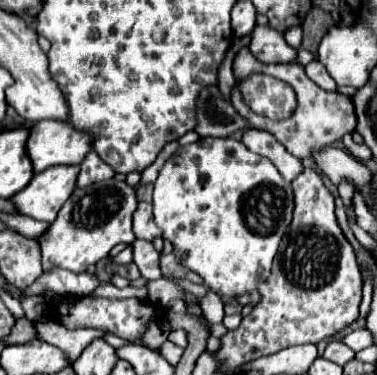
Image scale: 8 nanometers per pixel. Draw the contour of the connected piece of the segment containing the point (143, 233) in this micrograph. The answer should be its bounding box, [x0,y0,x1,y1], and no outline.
[133,201,163,241]

